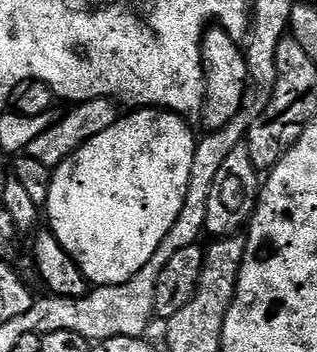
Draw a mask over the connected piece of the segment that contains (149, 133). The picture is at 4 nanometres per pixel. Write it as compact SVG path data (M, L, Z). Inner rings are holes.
M140 107L129 117L121 116L110 127L93 137L89 137L72 156L67 157L61 165L55 166L52 173L52 182L48 192L48 203L46 206L46 221L49 221L51 232L56 234L60 240L60 246L78 263L82 275L93 286L118 285L128 281L140 268L146 266L158 251L158 245L165 239L166 233L174 226L178 219L178 213L182 210L183 201L186 199L187 184L190 183L190 171L194 160L195 147L197 145L197 134L192 134L192 129L187 125L185 118L178 113L170 113L166 109L153 109L151 107Z

